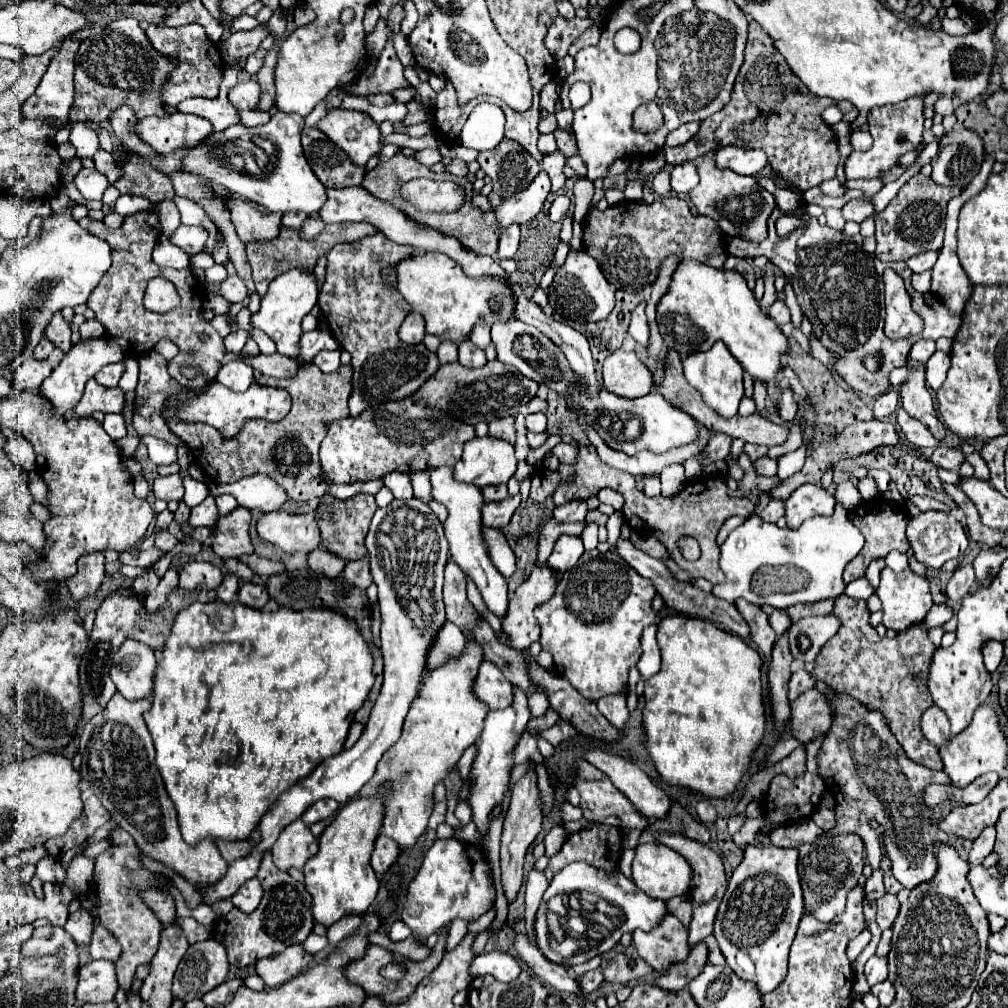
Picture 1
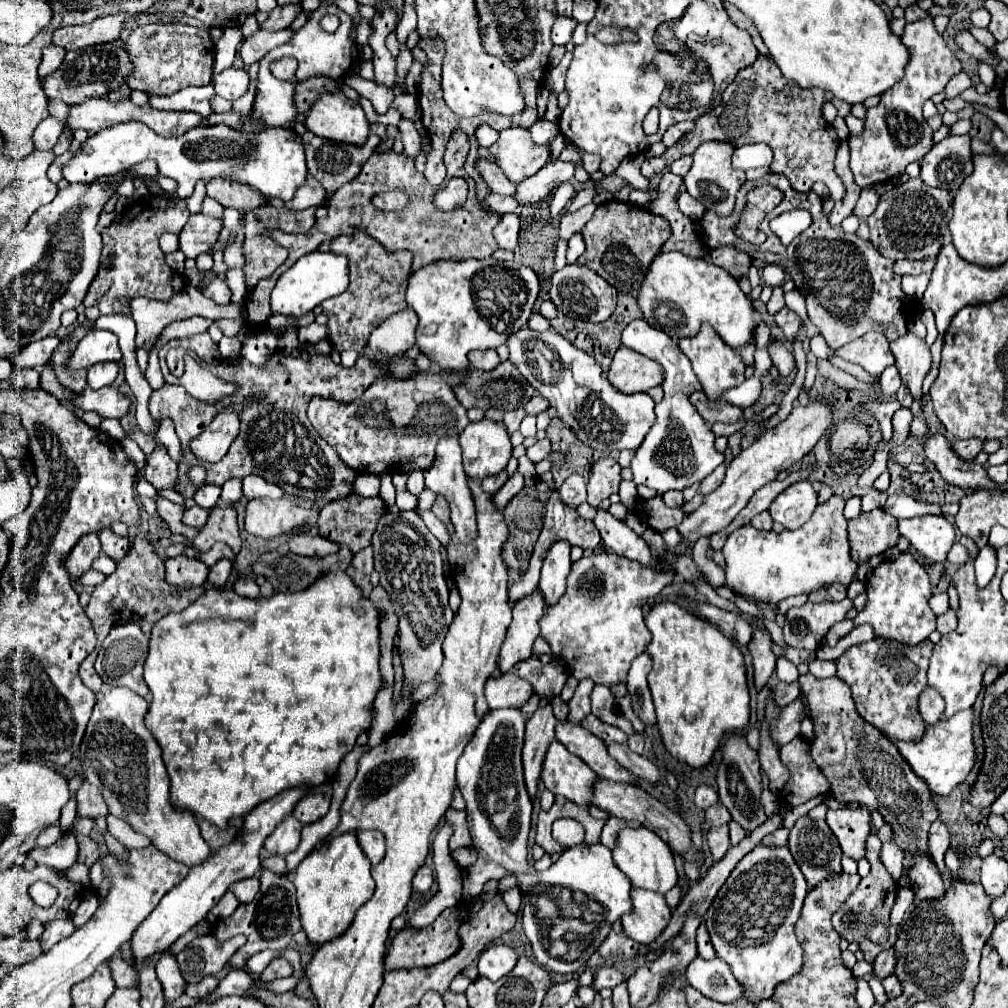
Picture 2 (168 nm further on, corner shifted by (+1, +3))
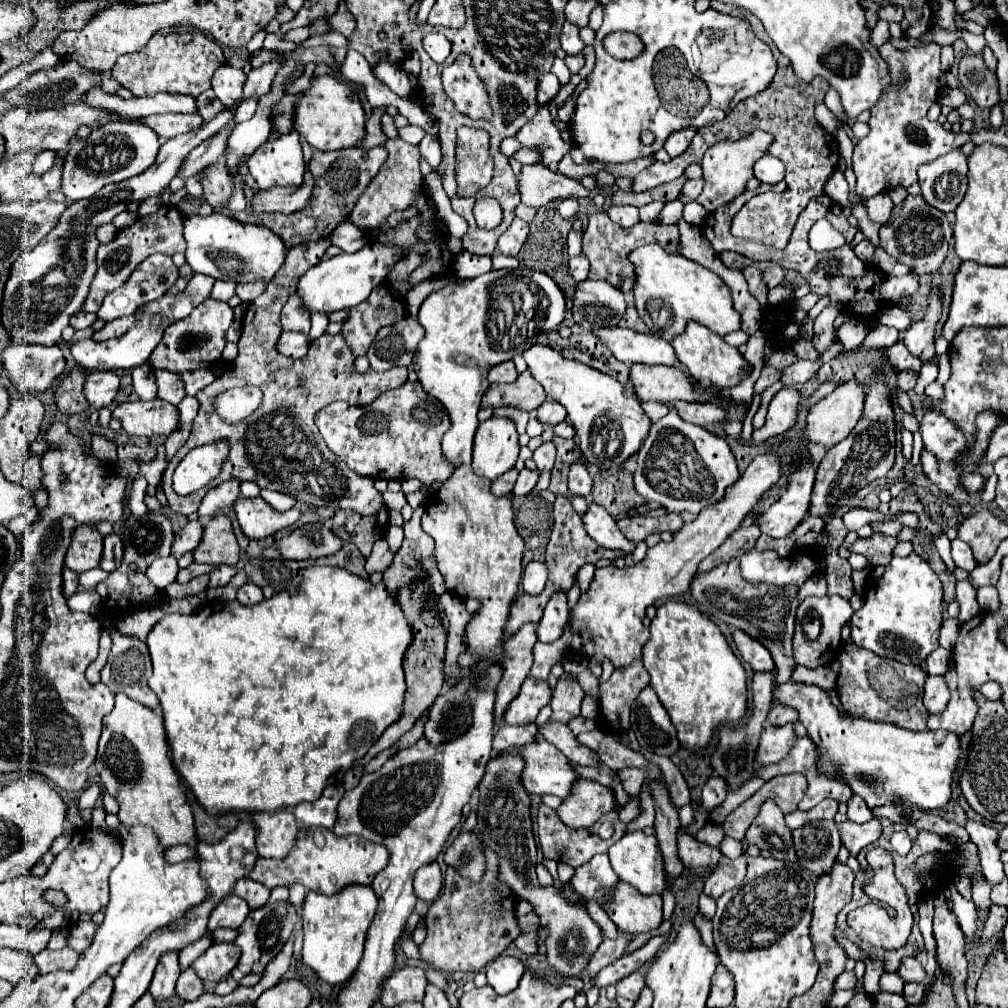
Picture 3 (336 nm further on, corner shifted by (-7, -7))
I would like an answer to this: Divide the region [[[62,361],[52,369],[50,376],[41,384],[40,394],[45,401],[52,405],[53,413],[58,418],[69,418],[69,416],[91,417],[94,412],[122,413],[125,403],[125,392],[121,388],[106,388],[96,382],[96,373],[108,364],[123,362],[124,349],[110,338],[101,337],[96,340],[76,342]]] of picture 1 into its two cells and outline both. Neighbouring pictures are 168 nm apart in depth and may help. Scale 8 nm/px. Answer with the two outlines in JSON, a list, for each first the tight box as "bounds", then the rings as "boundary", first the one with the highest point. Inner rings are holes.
[{"bounds":[40,337,125,418],"boundary":[[[101,337],[96,340],[87,340],[76,342],[62,361],[52,369],[50,376],[44,379],[41,384],[40,394],[45,401],[52,405],[53,413],[58,418],[69,418],[72,416],[73,410],[79,404],[83,396],[85,386],[90,379],[96,377],[96,373],[100,373],[100,369],[108,364],[123,362],[125,357],[124,349],[110,338]]]},{"bounds":[74,378,125,417],"boundary":[[[95,378],[90,379],[76,409],[74,416],[91,417],[94,412],[122,413],[125,403],[125,392],[121,388],[106,388],[96,382]]]}]

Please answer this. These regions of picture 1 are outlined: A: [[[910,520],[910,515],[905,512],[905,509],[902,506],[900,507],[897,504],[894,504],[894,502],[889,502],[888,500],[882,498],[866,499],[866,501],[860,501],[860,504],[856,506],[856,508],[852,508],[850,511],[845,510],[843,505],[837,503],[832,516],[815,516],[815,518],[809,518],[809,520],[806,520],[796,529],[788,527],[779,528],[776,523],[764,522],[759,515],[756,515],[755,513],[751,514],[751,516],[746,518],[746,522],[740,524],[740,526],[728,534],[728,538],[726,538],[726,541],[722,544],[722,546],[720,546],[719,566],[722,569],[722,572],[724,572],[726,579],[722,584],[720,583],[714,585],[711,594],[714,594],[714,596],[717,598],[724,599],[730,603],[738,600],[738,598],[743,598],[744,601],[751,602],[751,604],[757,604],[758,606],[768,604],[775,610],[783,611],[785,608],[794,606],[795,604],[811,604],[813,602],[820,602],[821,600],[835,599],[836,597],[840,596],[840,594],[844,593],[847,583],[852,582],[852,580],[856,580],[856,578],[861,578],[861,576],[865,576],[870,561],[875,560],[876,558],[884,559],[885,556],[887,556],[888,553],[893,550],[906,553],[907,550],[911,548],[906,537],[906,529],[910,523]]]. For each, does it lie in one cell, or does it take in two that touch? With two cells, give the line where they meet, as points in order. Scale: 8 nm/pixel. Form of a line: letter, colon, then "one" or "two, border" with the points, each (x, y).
A: two, border (849, 511), (848, 519), (862, 534), (864, 543), (843, 569), (842, 579), (846, 583)

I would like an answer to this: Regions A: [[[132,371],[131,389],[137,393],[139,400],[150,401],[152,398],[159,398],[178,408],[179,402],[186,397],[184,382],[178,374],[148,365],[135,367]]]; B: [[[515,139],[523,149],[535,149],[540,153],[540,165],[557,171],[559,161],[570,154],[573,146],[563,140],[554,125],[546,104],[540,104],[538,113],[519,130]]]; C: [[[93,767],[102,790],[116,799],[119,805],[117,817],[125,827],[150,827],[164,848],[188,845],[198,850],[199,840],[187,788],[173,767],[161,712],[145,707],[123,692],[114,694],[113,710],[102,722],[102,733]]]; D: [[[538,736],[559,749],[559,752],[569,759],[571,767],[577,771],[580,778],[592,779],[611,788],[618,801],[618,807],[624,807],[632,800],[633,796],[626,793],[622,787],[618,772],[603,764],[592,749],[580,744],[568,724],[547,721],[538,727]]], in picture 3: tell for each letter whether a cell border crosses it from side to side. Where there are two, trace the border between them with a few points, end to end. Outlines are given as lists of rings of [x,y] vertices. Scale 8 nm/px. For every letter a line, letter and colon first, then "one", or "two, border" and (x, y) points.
A: two, border (154, 368), (153, 373), (157, 397)
B: one
C: one
D: two, border (569, 761), (589, 766), (601, 764)

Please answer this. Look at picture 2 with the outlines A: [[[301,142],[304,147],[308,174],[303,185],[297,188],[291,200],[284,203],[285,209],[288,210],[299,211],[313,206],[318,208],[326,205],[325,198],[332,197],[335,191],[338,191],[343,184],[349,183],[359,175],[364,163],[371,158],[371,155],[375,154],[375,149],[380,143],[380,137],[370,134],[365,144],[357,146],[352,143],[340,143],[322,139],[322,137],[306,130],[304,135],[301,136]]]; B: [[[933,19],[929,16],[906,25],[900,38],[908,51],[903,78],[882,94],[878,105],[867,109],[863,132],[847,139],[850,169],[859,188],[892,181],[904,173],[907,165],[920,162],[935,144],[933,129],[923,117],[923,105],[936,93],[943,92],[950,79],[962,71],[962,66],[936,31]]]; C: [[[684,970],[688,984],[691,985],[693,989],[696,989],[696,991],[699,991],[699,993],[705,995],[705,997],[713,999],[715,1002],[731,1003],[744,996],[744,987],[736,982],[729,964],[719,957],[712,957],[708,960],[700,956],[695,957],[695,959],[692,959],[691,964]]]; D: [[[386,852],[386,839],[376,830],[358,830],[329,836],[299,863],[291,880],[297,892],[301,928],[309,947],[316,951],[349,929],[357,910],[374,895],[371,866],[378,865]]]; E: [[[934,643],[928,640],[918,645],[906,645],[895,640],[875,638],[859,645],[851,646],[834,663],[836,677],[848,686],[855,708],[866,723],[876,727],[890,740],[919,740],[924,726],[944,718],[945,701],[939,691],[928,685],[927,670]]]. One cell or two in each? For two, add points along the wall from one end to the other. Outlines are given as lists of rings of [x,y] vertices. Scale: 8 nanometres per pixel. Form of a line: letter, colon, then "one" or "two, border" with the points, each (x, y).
A: two, border (308, 174), (320, 184), (328, 197)
B: one
C: one
D: two, border (356, 832), (355, 838), (358, 842), (358, 847), (371, 865)
E: two, border (927, 685), (917, 697), (918, 710), (926, 724)

